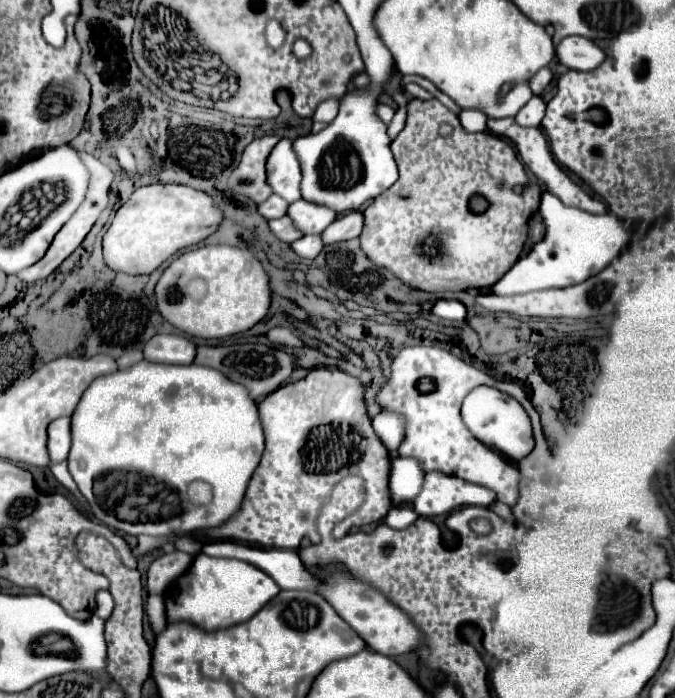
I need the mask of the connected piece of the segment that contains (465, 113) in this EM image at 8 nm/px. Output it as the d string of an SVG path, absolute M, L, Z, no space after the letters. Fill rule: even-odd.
M461 110L459 120L467 132L485 132L487 130L487 116L481 110Z

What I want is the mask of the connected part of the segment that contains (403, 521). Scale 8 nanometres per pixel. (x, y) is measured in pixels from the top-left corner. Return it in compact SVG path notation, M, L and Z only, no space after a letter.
M391 508L389 510L389 514L385 516L385 520L383 520L383 524L389 524L391 528L407 528L407 526L411 526L415 520L417 520L419 516L415 514L415 510L411 510L411 508Z

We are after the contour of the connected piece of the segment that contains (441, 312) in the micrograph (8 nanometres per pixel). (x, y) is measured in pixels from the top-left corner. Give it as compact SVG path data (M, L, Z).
M439 300L433 306L433 314L445 320L465 320L467 308L459 300Z

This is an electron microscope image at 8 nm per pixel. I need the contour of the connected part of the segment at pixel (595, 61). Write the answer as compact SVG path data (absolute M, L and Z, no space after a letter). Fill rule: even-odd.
M583 36L563 38L557 44L555 54L561 64L569 66L571 70L581 70L581 72L595 70L605 60L605 52L595 42Z

